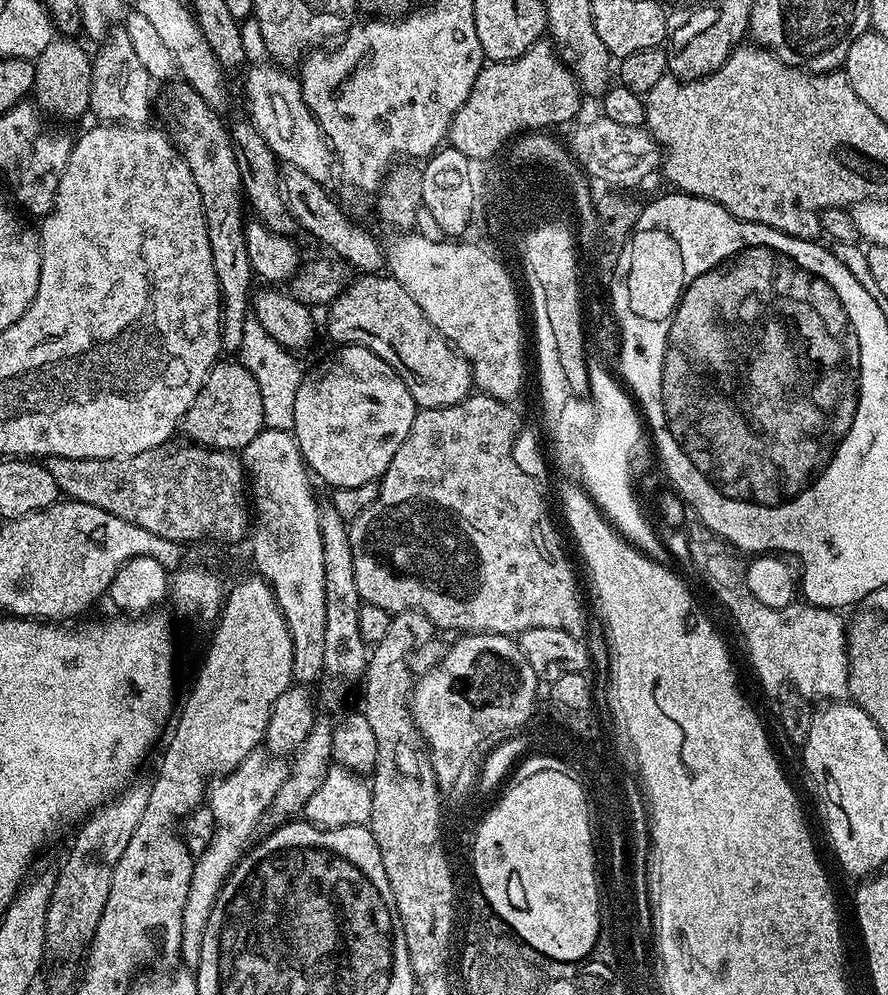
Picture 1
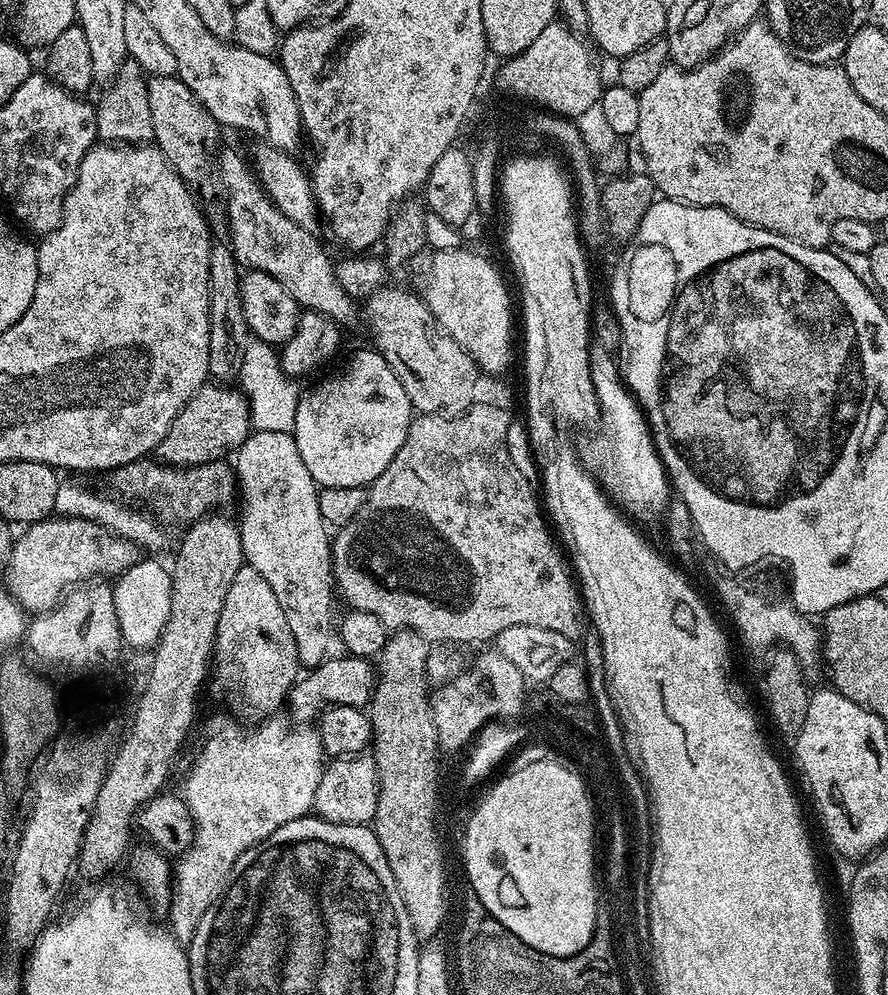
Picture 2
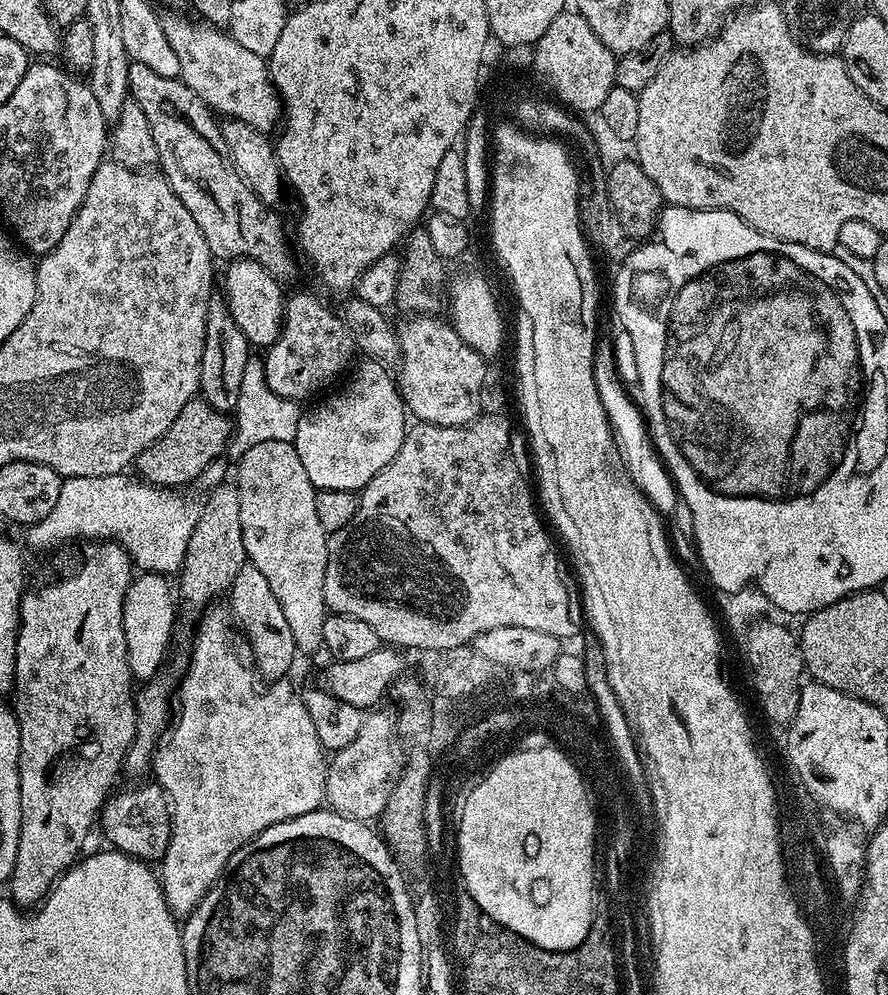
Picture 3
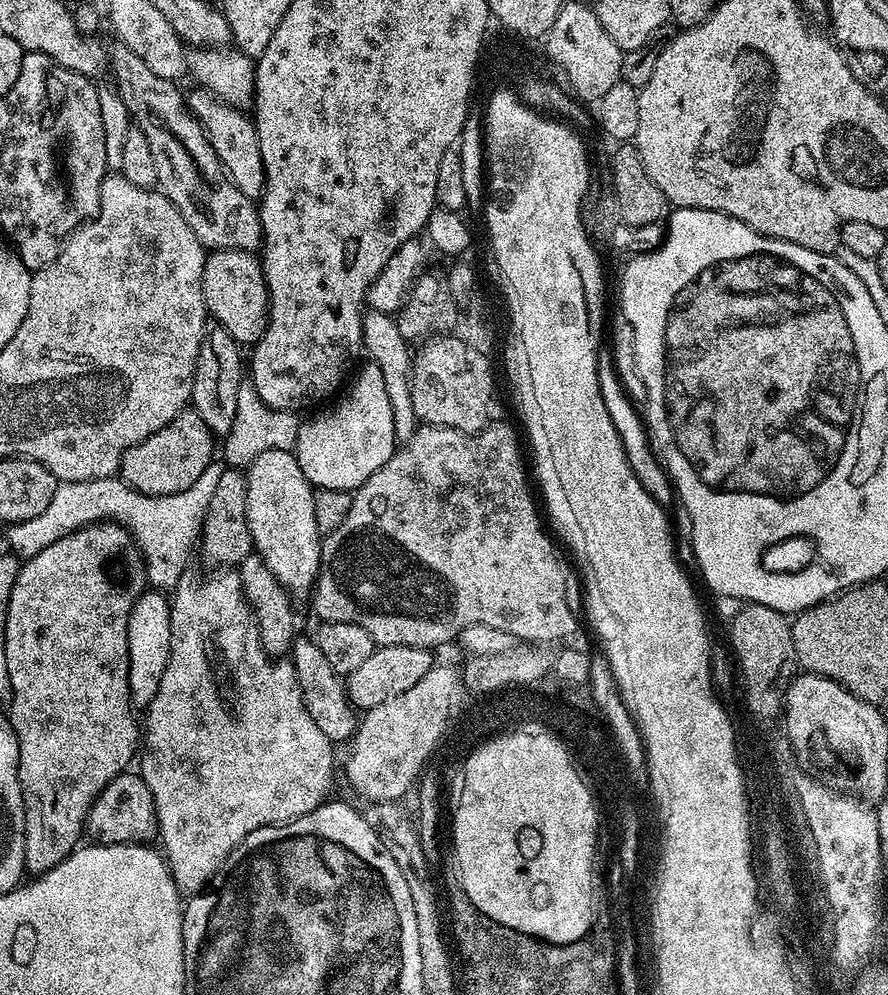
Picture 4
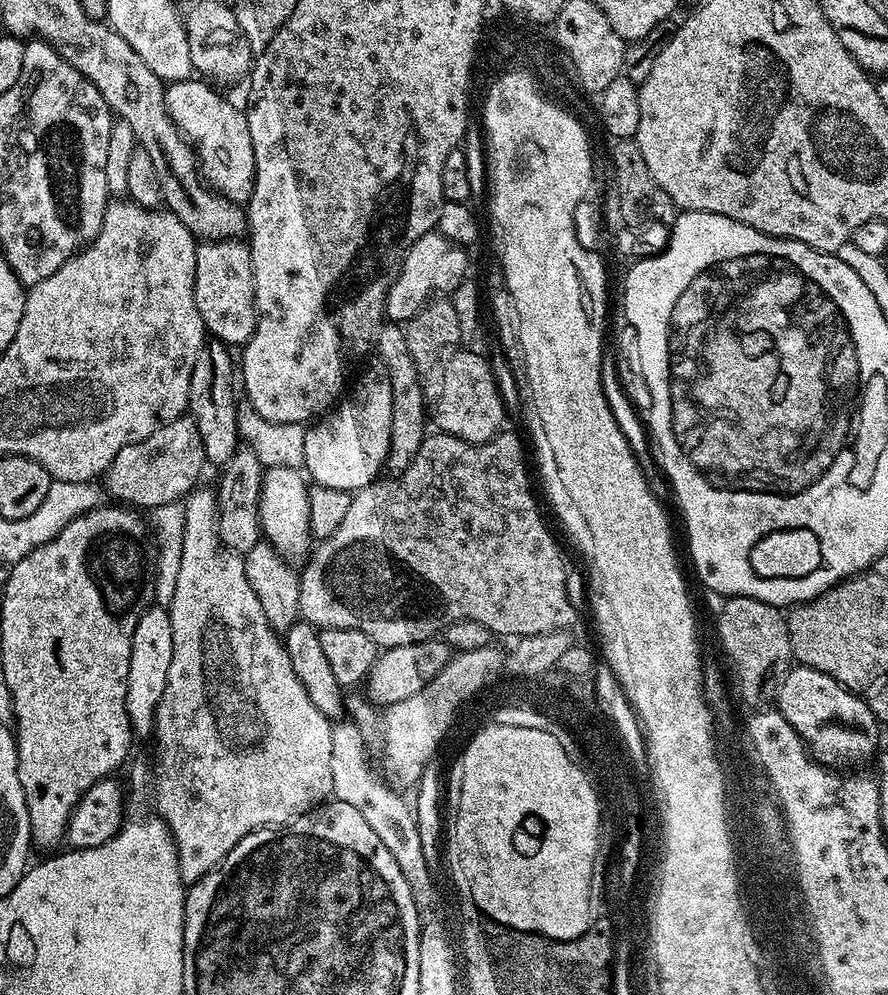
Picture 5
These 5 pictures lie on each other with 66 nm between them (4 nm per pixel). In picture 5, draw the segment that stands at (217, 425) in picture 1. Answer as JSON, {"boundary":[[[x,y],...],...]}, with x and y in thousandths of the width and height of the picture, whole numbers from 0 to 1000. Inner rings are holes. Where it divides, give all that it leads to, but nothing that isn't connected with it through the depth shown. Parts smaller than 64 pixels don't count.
{"boundary":[[[208,416],[196,424],[187,424],[169,440],[137,448],[128,456],[128,464],[118,472],[116,489],[127,498],[127,504],[139,505],[153,513],[170,513],[178,509],[206,504],[217,490],[226,485],[225,473],[232,470],[227,440],[216,419]]]}

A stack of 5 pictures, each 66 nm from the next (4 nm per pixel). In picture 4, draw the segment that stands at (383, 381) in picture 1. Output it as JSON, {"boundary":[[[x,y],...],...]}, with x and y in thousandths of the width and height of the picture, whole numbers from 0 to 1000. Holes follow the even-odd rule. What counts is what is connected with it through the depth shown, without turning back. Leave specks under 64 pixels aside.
{"boundary":[[[414,364],[414,367],[412,367],[405,375],[403,374],[404,373],[400,375],[400,378],[402,377],[401,383],[399,383],[396,387],[394,387],[395,385],[391,387],[391,390],[393,389],[392,395],[390,395],[387,399],[384,397],[382,401],[377,403],[380,406],[376,407],[375,410],[366,409],[364,412],[360,412],[366,412],[366,414],[360,414],[357,418],[349,419],[348,422],[343,421],[336,432],[331,455],[336,467],[340,470],[341,476],[343,476],[348,484],[356,490],[386,490],[389,492],[407,490],[412,484],[412,480],[417,480],[417,476],[421,476],[427,470],[435,468],[435,464],[441,459],[443,454],[445,454],[448,449],[448,443],[444,436],[444,412],[439,412],[439,400],[435,397],[435,384],[430,381],[430,372],[426,372],[426,368],[422,364]]]}

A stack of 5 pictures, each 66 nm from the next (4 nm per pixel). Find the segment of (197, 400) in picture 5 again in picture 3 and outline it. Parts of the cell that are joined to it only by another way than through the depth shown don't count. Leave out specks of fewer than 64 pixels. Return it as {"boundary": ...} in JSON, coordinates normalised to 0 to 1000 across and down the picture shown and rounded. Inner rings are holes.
{"boundary":[[[241,295],[232,312],[232,340],[227,348],[224,397],[250,415],[265,415],[268,392],[273,388],[273,376],[277,373],[277,364],[282,361],[279,353],[282,347],[277,336],[268,332],[268,324],[264,324],[264,316],[259,316],[251,296]]]}

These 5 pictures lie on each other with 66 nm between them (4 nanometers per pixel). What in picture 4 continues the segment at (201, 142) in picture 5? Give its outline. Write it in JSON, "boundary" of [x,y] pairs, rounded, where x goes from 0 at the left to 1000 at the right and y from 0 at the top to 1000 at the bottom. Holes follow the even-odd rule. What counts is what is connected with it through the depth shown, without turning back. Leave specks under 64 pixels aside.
{"boundary":[[[221,86],[217,89],[217,92],[213,91],[209,96],[212,111],[230,129],[230,134],[233,135],[240,151],[243,152],[249,165],[252,167],[252,172],[257,175],[257,180],[266,184],[268,191],[273,191],[273,195],[285,199],[292,198],[297,187],[297,168],[295,167],[295,155],[291,151],[291,135],[288,134],[287,124],[280,118],[278,121],[271,110],[259,107],[253,101],[248,101],[239,95],[233,88]]]}

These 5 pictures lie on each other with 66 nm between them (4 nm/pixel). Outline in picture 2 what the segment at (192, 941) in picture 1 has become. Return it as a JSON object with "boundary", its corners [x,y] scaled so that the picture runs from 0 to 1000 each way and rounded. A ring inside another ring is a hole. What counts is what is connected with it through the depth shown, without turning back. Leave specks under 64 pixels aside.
{"boundary":[[[243,720],[234,728],[234,737],[207,780],[205,801],[220,828],[216,848],[200,860],[196,868],[194,904],[188,912],[191,936],[200,948],[211,950],[227,927],[227,919],[248,901],[248,895],[257,889],[259,874],[277,854],[294,848],[301,840],[309,838],[322,826],[334,824],[352,815],[354,798],[365,777],[367,757],[360,749],[360,738],[351,730],[330,730],[323,723],[302,722],[289,732],[274,736],[259,721]]]}

